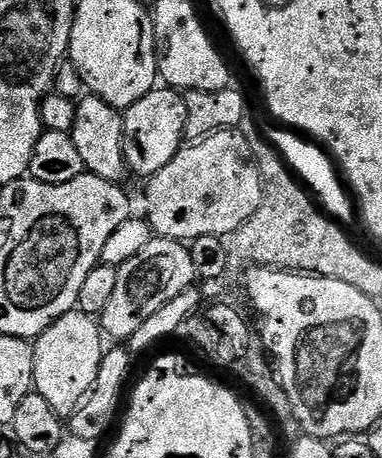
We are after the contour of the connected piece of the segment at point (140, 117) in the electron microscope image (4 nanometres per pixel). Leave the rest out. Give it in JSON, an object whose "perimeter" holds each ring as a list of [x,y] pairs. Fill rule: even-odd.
{"perimeter":[[[154,88],[143,100],[131,104],[124,111],[125,165],[130,171],[142,174],[145,180],[153,177],[159,168],[167,168],[186,141],[187,104],[184,97],[172,88]]]}

